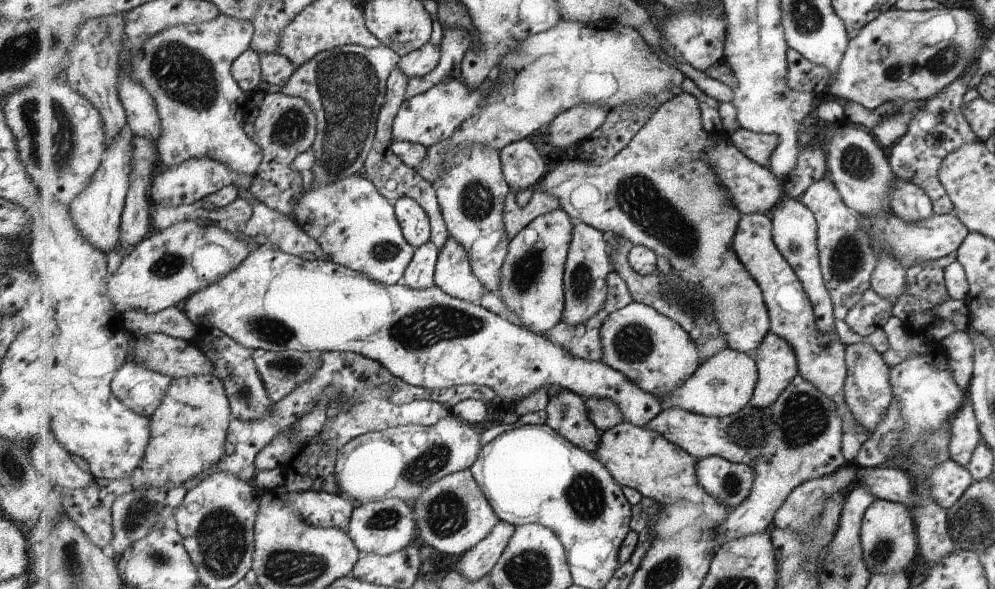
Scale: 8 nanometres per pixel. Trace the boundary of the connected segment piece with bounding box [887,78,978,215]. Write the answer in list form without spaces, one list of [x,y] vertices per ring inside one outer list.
[[[957,78],[936,95],[922,101],[921,108],[917,108],[913,114],[914,125],[908,126],[908,131],[887,149],[887,162],[889,162],[893,175],[921,188],[931,200],[933,215],[947,214],[952,210],[952,202],[949,200],[948,193],[945,192],[937,178],[941,160],[949,152],[963,146],[963,143],[978,140],[971,132],[960,110],[963,94],[967,89],[967,86]]]

